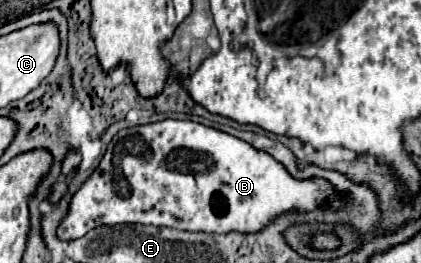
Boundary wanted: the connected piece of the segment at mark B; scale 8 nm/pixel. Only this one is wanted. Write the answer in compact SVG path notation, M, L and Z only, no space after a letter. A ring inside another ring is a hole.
M166 118L162 122L120 130L112 138L94 174L74 194L68 216L58 226L58 238L74 240L84 236L88 230L104 224L154 224L208 234L254 234L264 230L274 218L282 214L306 214L314 208L340 210L346 202L348 196L338 192L326 178L298 180L268 152L258 150L236 136L192 120Z

